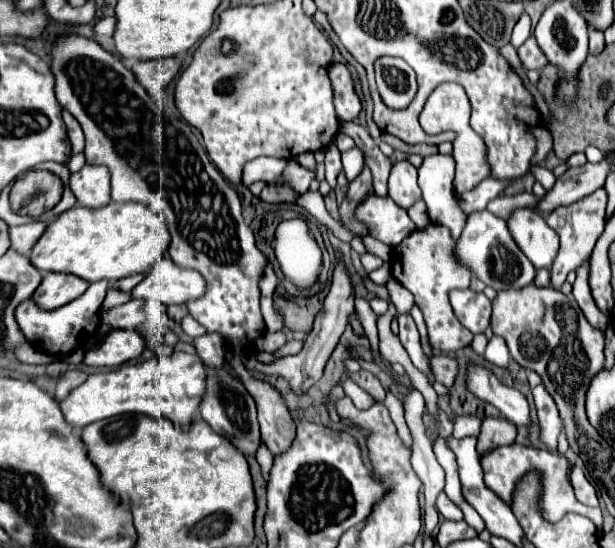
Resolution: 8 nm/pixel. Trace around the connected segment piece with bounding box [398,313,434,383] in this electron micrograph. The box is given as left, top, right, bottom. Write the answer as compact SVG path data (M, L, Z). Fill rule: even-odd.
M404 313L404 315L398 315L398 323L400 323L400 341L404 345L404 349L408 351L414 367L418 367L424 375L428 375L430 383L434 383L434 377L430 375L430 367L428 367L428 357L424 355L422 351L422 343L420 343L420 333L416 329L416 323L412 319L412 315Z

